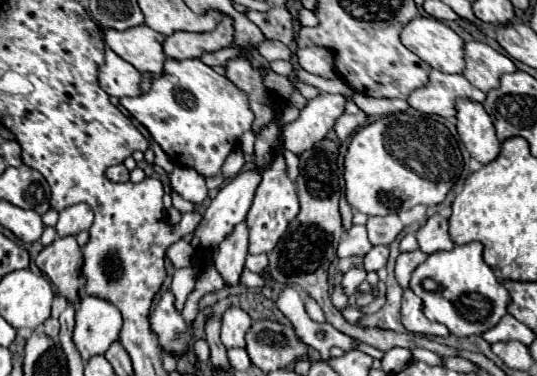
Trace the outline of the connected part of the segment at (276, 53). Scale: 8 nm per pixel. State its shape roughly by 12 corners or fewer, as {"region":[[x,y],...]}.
{"region":[[279,41],[259,43],[259,53],[267,61],[289,61],[293,53]]}

